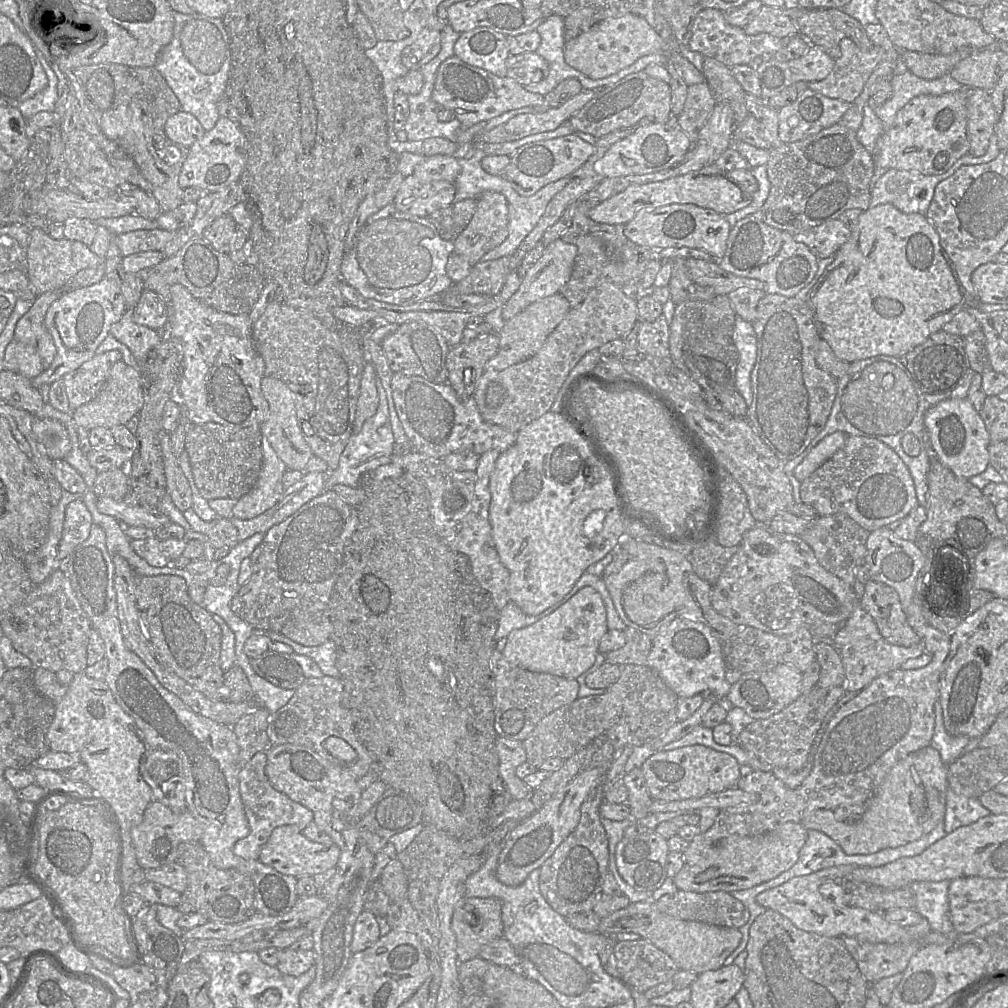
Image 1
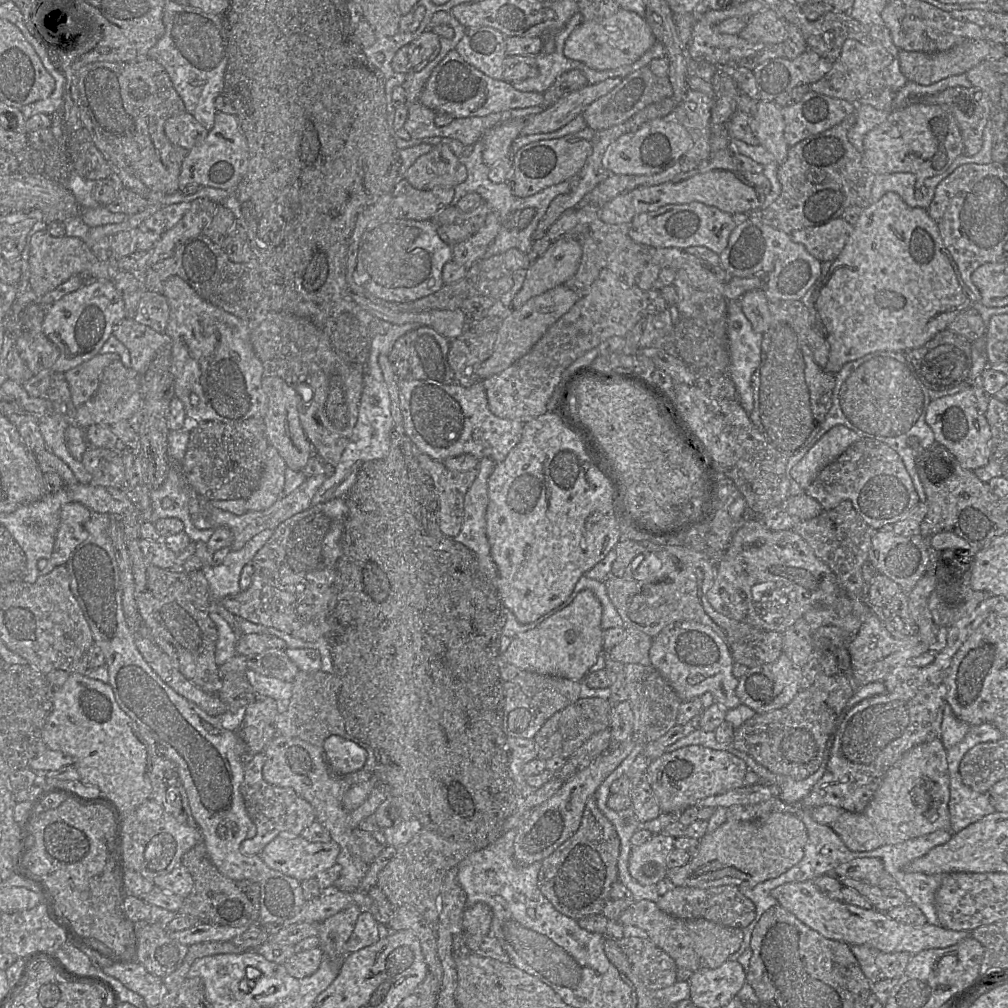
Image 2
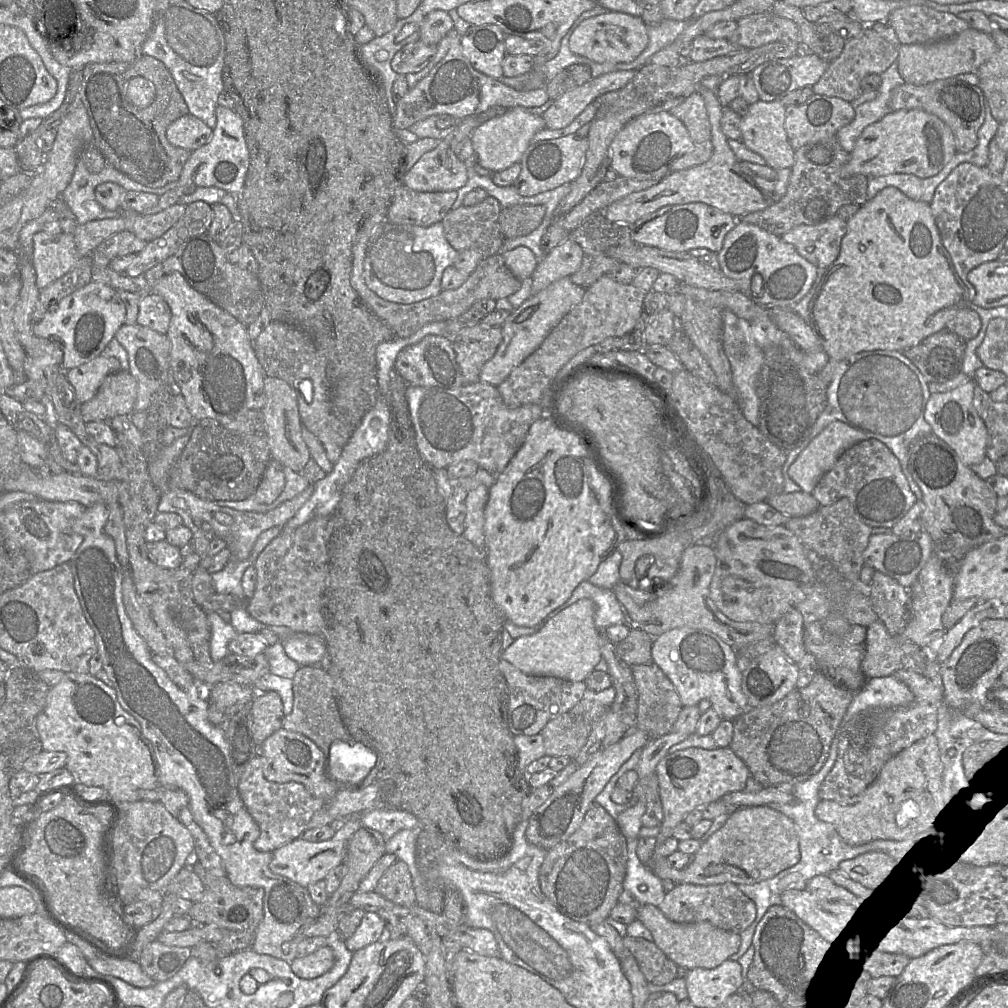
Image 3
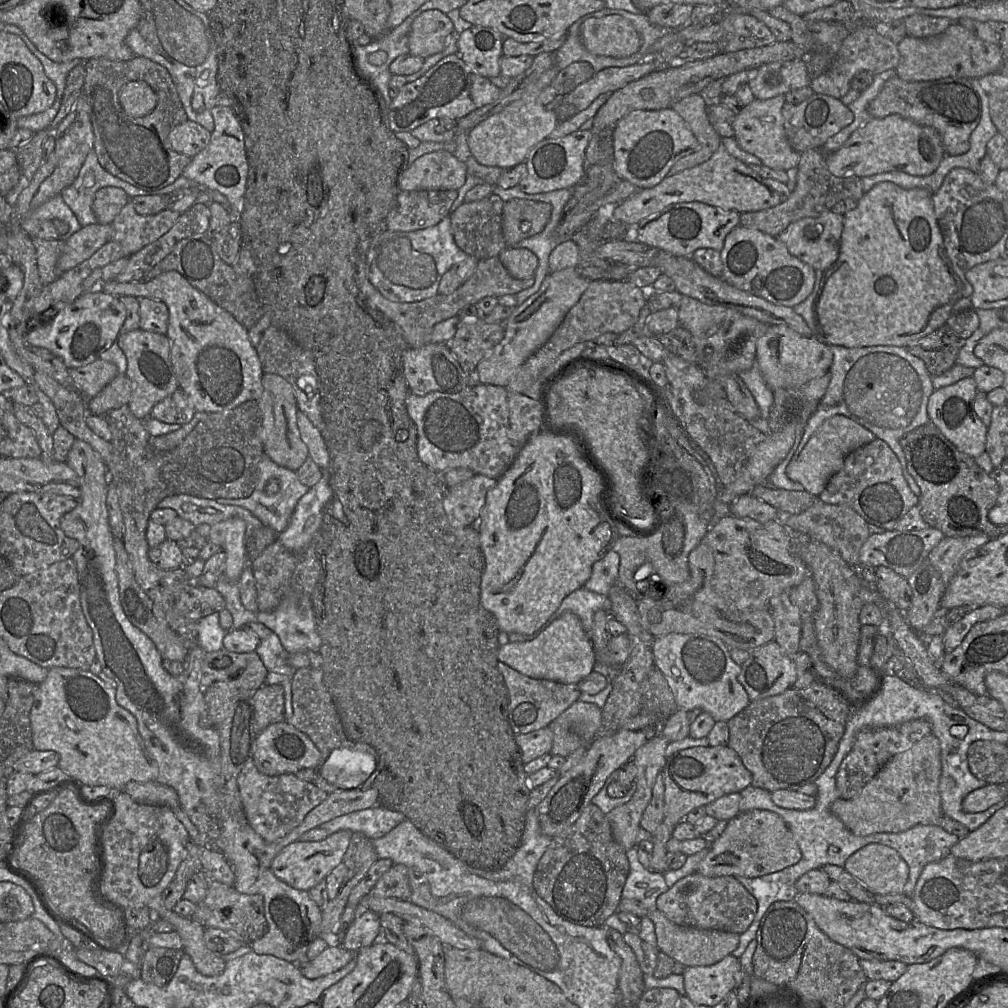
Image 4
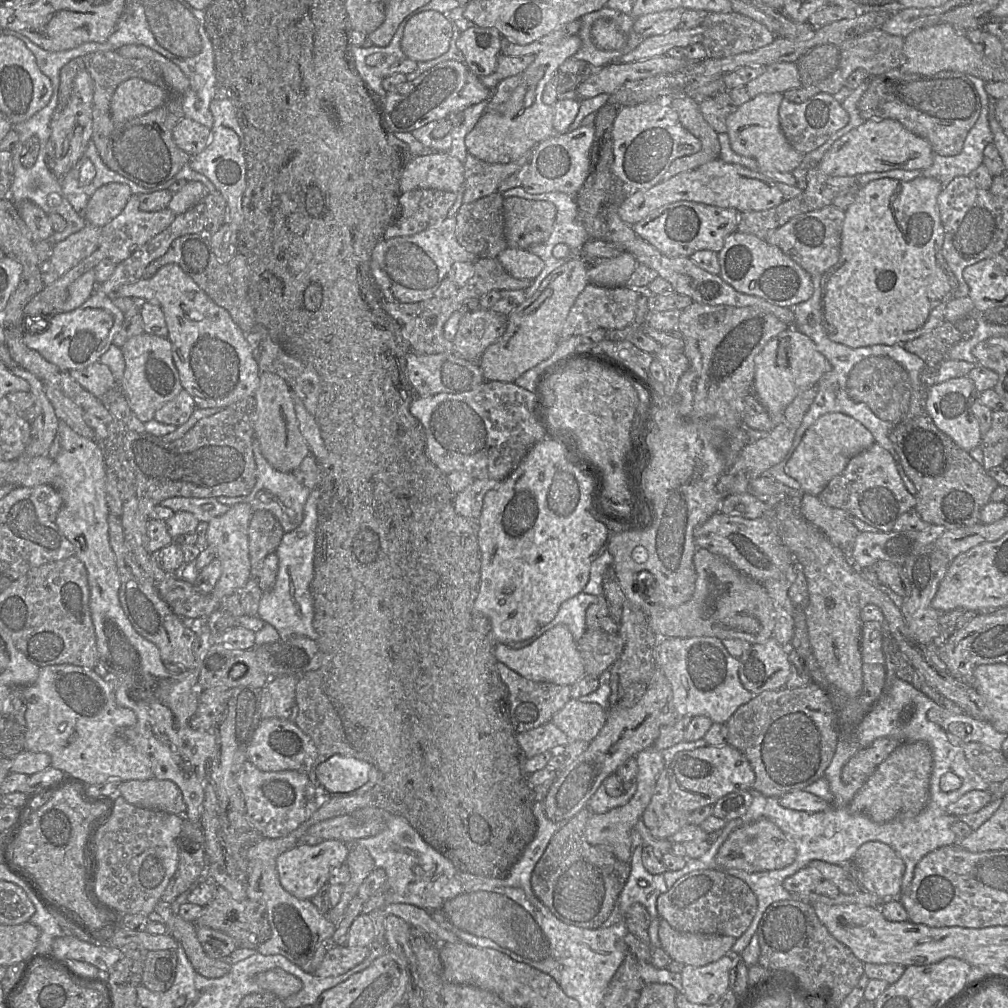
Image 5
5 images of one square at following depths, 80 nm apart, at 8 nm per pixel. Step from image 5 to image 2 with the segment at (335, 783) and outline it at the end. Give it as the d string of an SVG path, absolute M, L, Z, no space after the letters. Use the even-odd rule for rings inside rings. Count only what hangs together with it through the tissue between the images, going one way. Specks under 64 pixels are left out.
M331 735L324 741L325 761L336 776L343 776L360 770L368 753L359 744L341 736Z

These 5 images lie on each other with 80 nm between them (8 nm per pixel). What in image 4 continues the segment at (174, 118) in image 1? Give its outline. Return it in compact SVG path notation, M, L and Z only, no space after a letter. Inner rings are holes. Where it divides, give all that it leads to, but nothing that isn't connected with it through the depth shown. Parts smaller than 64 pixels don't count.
M189 119L174 127L169 133L171 147L190 158L201 152L209 144L210 138L210 131Z

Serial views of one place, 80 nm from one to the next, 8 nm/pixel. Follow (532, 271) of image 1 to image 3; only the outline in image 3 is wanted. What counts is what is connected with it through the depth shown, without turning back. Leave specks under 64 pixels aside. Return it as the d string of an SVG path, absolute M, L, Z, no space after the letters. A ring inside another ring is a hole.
M570 238L558 244L538 262L531 276L531 295L537 294L561 278L576 273L581 266L582 258L581 246Z

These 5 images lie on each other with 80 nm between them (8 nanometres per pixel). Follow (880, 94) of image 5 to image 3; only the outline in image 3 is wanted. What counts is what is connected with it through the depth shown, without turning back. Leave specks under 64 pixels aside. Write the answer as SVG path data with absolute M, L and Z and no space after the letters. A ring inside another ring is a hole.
M956 78L937 80L917 86L904 83L897 86L889 99L890 110L920 109L942 120L952 131L956 152L967 153L975 148L977 132L985 118L985 98L978 85L970 85Z

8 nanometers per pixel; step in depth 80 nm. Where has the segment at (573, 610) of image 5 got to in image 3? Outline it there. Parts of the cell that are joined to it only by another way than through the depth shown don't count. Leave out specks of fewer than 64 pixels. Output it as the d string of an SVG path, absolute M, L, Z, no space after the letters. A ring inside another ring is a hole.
M588 580L581 582L574 589L570 598L558 608L558 612L583 598L594 602L594 623L599 631L604 631L612 625L626 624L626 615L614 592L611 589L595 586Z

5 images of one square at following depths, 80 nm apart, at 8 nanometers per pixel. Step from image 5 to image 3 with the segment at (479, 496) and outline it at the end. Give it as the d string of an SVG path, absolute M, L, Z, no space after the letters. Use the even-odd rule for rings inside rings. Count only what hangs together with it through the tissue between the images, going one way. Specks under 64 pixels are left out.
M445 468L433 469L438 491L445 501L446 521L456 534L464 531L466 518L465 499L469 491L479 485L490 488L495 482L495 474L478 468L475 474L468 477L452 478Z

